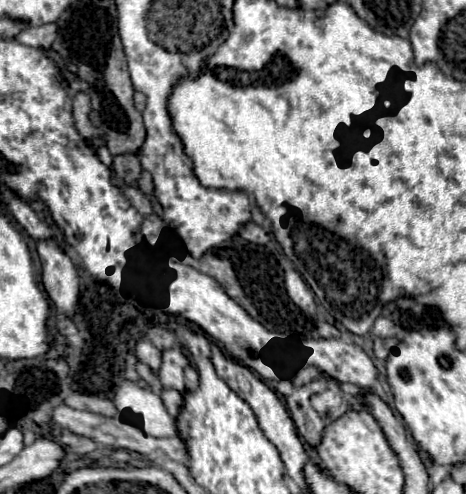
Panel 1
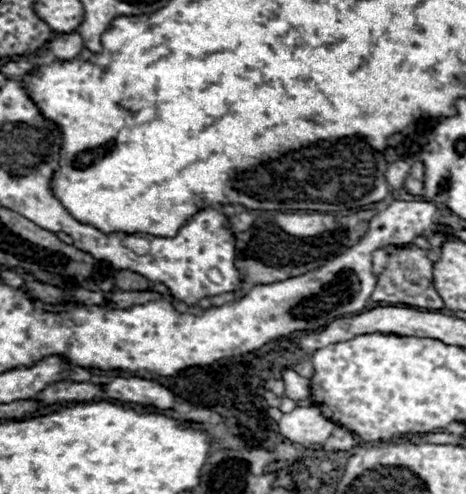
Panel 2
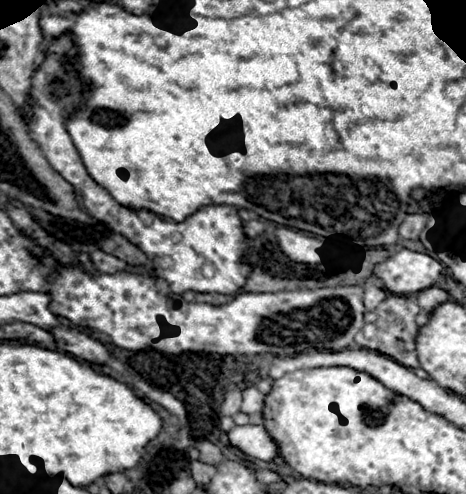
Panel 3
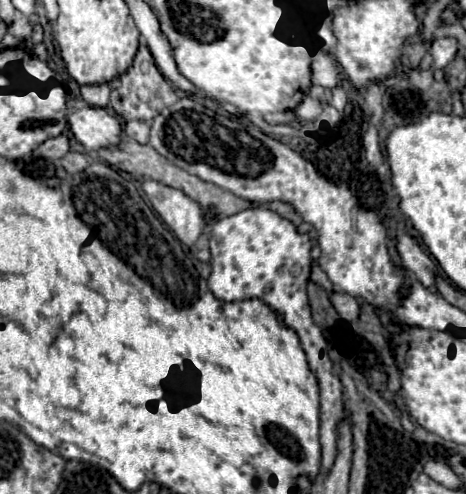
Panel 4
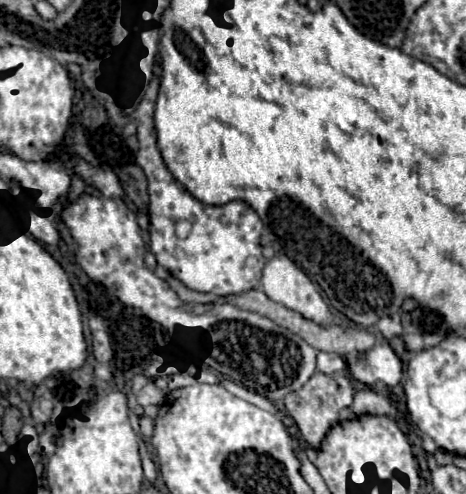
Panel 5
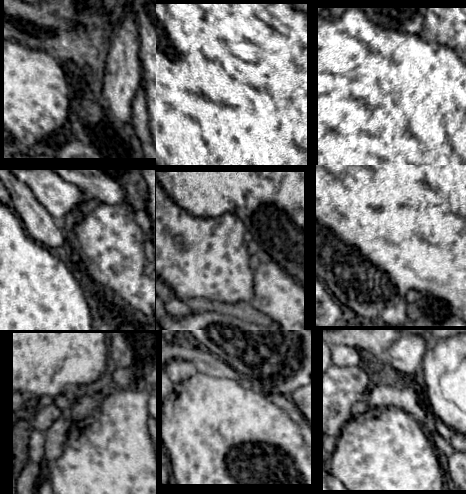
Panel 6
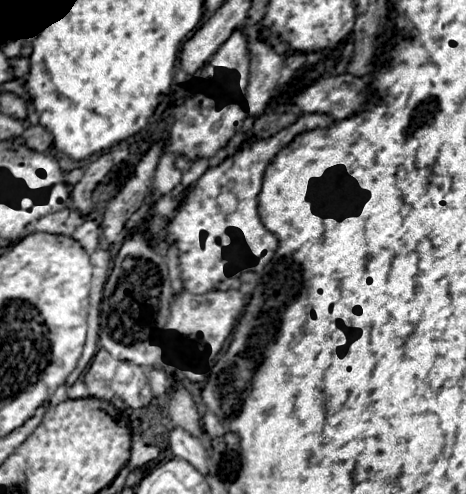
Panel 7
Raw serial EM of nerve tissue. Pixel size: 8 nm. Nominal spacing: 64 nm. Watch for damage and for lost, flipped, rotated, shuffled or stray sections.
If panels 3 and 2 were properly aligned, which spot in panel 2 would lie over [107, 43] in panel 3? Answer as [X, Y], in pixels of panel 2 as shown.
[52, 91]

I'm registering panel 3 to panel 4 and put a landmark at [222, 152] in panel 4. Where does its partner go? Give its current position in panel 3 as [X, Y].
[299, 321]

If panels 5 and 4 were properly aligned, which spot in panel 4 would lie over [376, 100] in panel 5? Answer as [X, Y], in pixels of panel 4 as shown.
[90, 404]

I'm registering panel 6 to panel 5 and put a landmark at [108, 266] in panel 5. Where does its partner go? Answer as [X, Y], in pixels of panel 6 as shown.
[113, 271]

